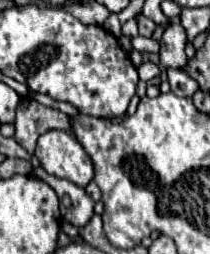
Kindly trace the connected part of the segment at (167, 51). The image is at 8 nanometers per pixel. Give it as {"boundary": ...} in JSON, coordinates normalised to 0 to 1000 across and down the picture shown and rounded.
{"boundary":[[[805,91],[805,106],[786,114],[776,146],[757,154],[757,224],[767,248],[786,264],[824,264],[824,272],[871,272],[871,256],[890,256],[890,217],[881,217],[881,114],[852,91]]]}

